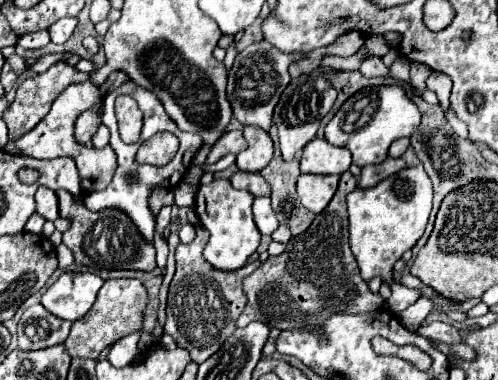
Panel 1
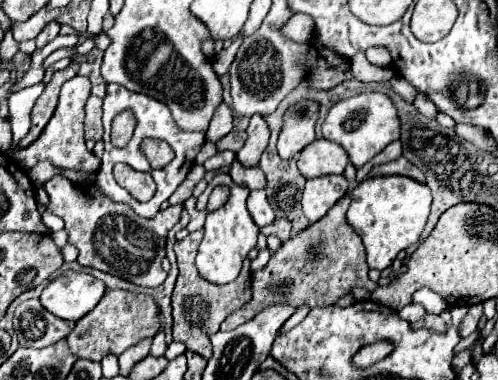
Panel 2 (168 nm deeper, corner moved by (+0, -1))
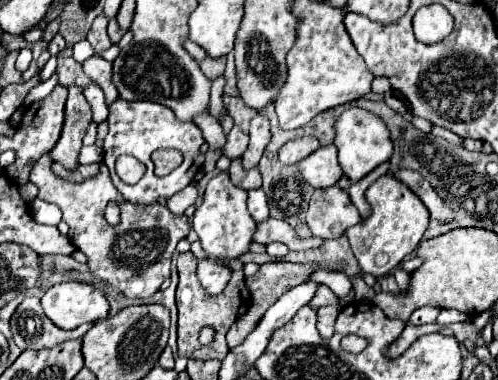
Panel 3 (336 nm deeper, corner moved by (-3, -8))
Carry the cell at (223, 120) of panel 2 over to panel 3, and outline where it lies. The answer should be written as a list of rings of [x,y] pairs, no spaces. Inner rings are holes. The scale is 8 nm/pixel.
[[[219,76],[213,86],[211,86],[211,102],[209,102],[209,108],[213,114],[225,114],[225,106],[223,106],[223,100],[221,100],[221,90],[223,90],[223,84],[225,84],[225,78]]]

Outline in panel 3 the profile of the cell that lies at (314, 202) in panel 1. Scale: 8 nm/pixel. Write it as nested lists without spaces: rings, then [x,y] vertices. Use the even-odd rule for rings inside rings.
[[[337,186],[315,190],[307,210],[307,224],[313,236],[339,238],[347,228],[361,222],[357,208],[351,204],[347,192]]]

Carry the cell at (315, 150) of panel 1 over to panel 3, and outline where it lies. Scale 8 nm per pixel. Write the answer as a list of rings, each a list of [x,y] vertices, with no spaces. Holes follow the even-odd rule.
[[[333,144],[323,146],[303,158],[299,162],[299,170],[313,188],[329,188],[343,176],[343,170],[337,162],[337,148]]]

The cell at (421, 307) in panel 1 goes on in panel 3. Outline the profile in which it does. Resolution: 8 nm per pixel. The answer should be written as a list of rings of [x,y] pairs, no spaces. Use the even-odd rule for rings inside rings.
[[[425,306],[425,308],[417,308],[413,314],[411,314],[411,322],[413,324],[429,324],[429,322],[435,322],[435,318],[439,316],[439,308],[431,308],[431,306]]]

